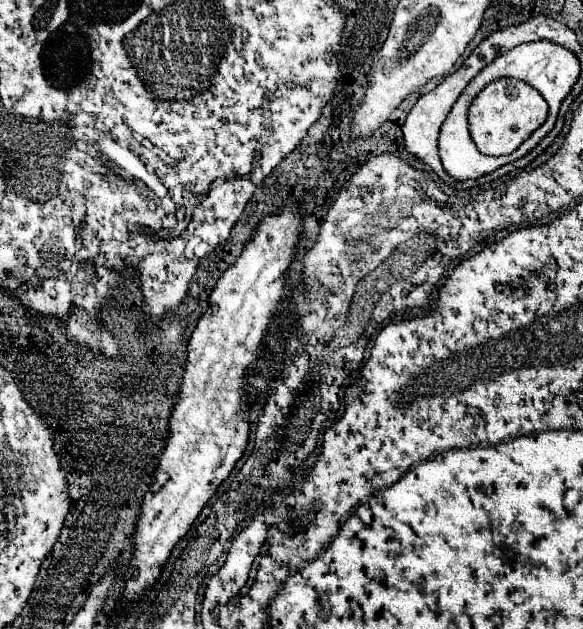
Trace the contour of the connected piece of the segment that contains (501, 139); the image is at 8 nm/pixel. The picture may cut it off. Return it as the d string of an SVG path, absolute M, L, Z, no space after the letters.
M504 78L494 80L476 96L468 112L468 122L472 140L476 142L478 150L490 156L502 156L514 152L514 148L518 148L526 140L526 136L530 136L544 124L546 116L548 104L534 88L526 86L526 82L522 80Z

